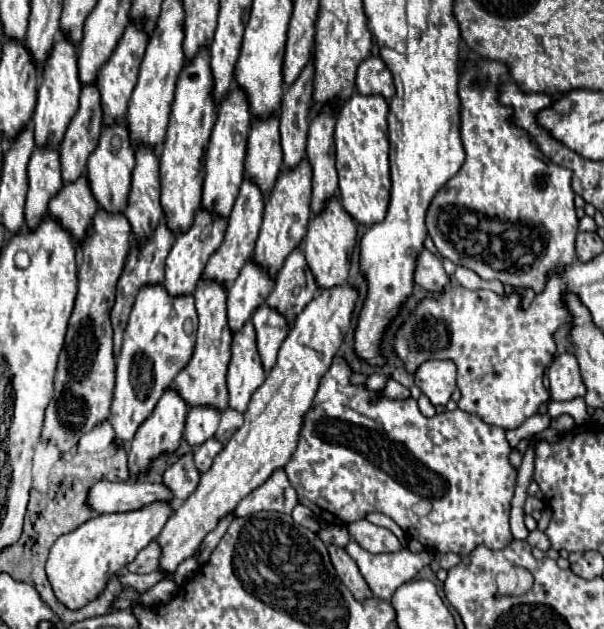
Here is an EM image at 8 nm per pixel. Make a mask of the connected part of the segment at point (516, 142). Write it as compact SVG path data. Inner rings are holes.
M477 58L477 66L473 62L467 62L465 70L461 72L461 78L459 78L459 100L461 100L461 142L463 142L463 148L465 148L465 162L463 162L461 170L433 198L433 202L429 206L429 212L427 212L427 230L429 230L429 236L433 238L439 254L443 258L451 260L453 264L465 266L465 268L473 270L483 280L499 280L501 284L517 288L517 290L533 288L535 294L537 294L537 292L541 292L541 288L545 288L545 282L547 282L549 276L553 276L553 268L557 268L557 264L571 264L575 260L575 241L578 233L579 219L576 215L575 204L573 204L575 192L571 190L571 172L567 168L561 168L561 166L553 164L551 160L547 160L539 152L535 140L527 132L523 132L521 128L517 128L517 126L513 126L509 122L509 118L513 114L511 108L499 104L499 100L497 100L499 78L505 72L507 72L507 66L503 62L485 60L485 58Z

